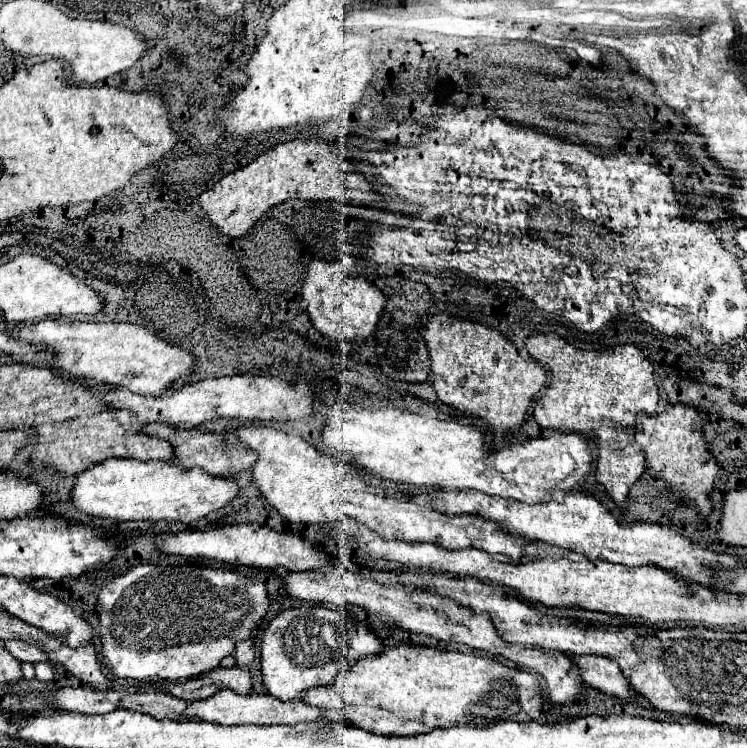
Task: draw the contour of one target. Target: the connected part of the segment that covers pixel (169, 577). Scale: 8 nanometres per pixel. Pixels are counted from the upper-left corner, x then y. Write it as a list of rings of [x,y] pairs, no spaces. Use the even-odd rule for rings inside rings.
[[[138,565],[108,581],[98,595],[100,651],[104,665],[118,677],[132,681],[184,681],[216,669],[224,657],[234,655],[236,643],[250,639],[268,611],[270,597],[266,585],[236,571],[198,565]]]

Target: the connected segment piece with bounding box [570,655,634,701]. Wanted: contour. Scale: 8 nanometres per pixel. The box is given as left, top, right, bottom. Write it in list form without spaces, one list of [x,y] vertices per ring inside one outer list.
[[[570,655],[570,659],[574,659],[574,663],[578,663],[578,671],[582,671],[582,679],[600,689],[606,695],[612,697],[620,697],[624,701],[632,701],[632,687],[628,685],[628,681],[622,677],[620,669],[616,663],[612,663],[606,657],[592,657],[592,655]]]

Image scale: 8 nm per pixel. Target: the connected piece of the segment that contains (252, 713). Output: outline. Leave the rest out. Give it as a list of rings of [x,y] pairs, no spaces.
[[[230,689],[216,693],[214,697],[208,697],[204,701],[192,701],[190,707],[186,709],[186,715],[190,719],[196,721],[210,721],[210,723],[218,723],[218,725],[244,725],[244,723],[252,723],[252,725],[296,725],[296,723],[314,723],[322,719],[322,709],[308,705],[300,699],[294,701],[280,701],[274,699],[272,695],[264,695],[264,693],[252,693],[252,695],[238,695]]]

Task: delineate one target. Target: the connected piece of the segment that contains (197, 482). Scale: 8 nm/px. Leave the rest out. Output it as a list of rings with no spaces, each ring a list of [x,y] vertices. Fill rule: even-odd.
[[[106,459],[78,475],[74,485],[74,505],[88,515],[122,521],[180,521],[192,523],[206,517],[238,497],[240,487],[230,477],[208,475],[200,467],[182,469],[168,461],[136,461],[136,459]]]

